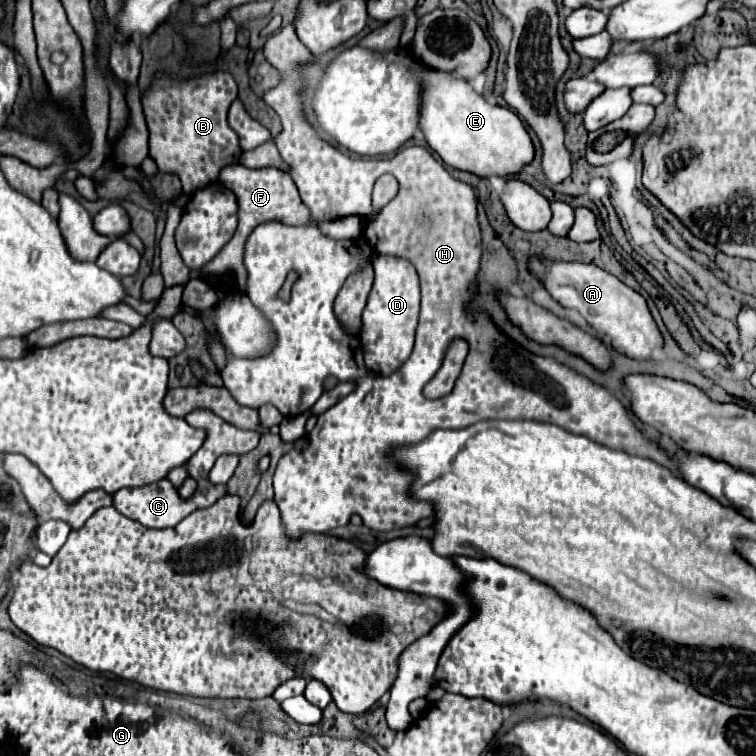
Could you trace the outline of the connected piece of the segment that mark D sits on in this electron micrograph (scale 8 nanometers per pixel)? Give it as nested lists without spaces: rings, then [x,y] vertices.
[[[374,255],[372,267],[376,271],[374,287],[364,309],[364,327],[362,327],[362,349],[364,363],[370,373],[388,375],[394,373],[412,353],[414,333],[420,313],[420,283],[414,265],[402,257]]]

